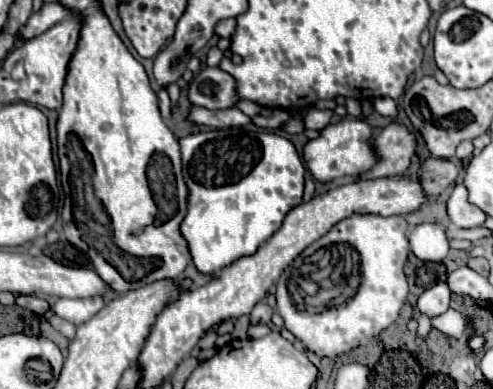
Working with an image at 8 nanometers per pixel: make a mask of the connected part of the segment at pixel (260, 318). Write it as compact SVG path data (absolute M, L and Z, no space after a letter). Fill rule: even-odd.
M259 302L253 310L251 310L251 324L269 324L271 322L271 314L273 314L273 308L267 304L267 302Z

